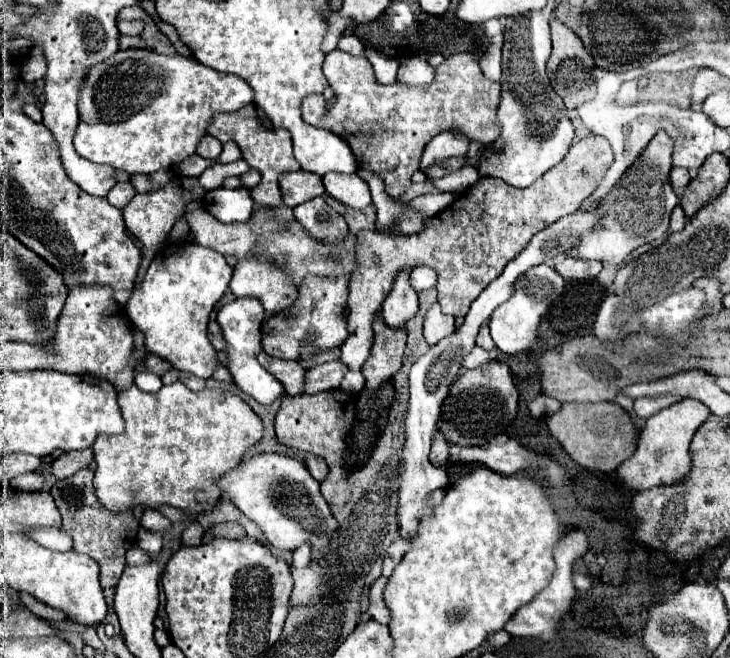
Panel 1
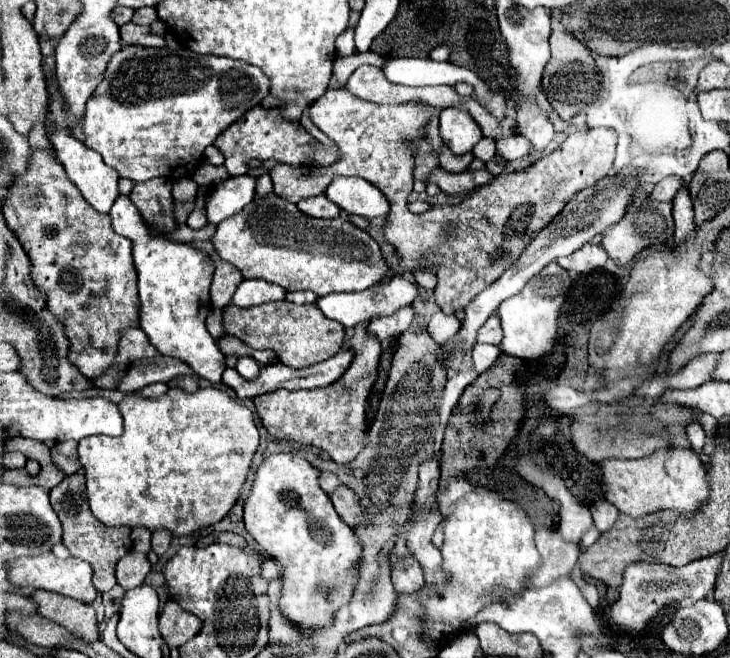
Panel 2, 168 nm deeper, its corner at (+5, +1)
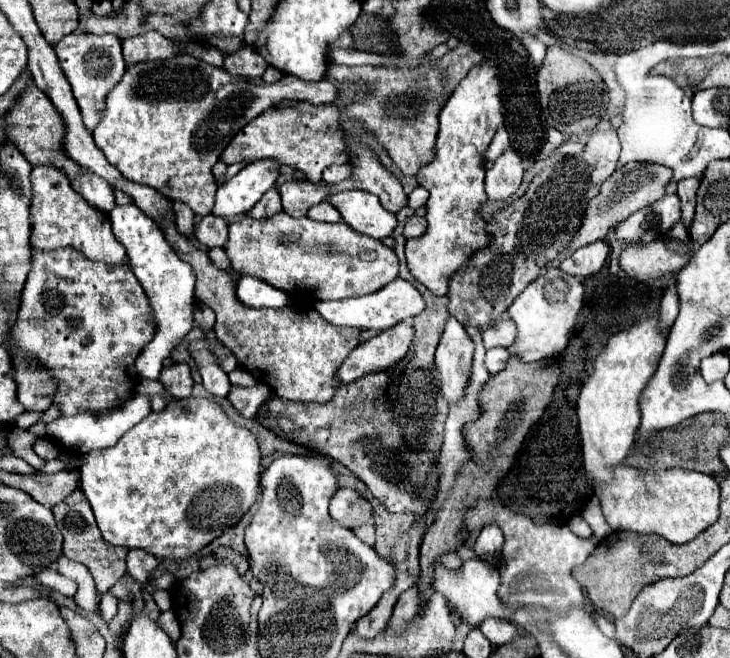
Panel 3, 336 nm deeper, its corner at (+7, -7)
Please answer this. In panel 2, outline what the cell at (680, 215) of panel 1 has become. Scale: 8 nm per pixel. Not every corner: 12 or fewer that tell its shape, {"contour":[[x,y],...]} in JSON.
{"contour":[[688,189],[674,197],[674,241],[694,233],[694,211]]}

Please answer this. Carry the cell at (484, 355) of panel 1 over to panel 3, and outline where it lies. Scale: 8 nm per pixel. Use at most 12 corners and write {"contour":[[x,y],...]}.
{"contour":[[506,347],[488,349],[484,363],[492,375],[504,369],[512,355]]}

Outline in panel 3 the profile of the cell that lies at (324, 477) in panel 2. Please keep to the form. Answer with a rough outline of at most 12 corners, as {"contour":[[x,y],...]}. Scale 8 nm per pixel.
{"contour":[[338,489],[330,515],[348,529],[376,525],[372,505],[354,489]]}

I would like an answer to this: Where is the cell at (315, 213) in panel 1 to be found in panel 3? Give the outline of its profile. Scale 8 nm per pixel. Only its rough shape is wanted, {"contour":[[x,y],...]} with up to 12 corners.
{"contour":[[328,201],[308,211],[310,219],[338,223],[342,221]]}

